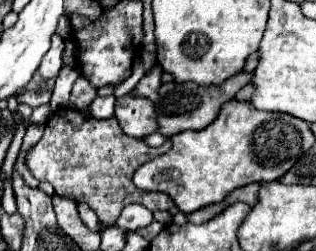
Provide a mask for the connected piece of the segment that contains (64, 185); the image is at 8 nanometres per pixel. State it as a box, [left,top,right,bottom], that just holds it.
[28,108,174,226]

